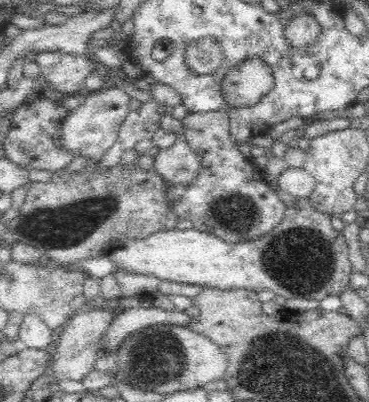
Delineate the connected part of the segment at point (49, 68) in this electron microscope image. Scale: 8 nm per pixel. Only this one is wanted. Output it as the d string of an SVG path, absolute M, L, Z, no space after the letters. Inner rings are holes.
M62 51L40 52L33 56L45 79L42 91L81 94L85 79L93 72L93 64L85 55Z

